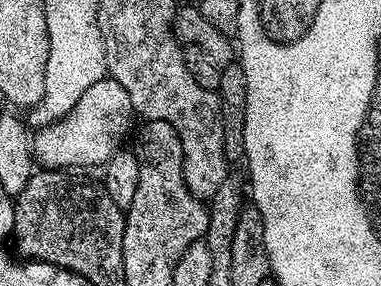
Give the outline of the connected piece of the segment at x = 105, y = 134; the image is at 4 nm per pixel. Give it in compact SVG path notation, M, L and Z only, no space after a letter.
M105 78L94 82L86 94L60 120L53 124L43 125L40 133L32 136L32 151L35 159L40 160L48 170L80 170L76 168L96 168L107 164L108 160L116 152L121 151L124 139L133 131L132 119L134 113L130 94L118 86L118 82L111 78Z

